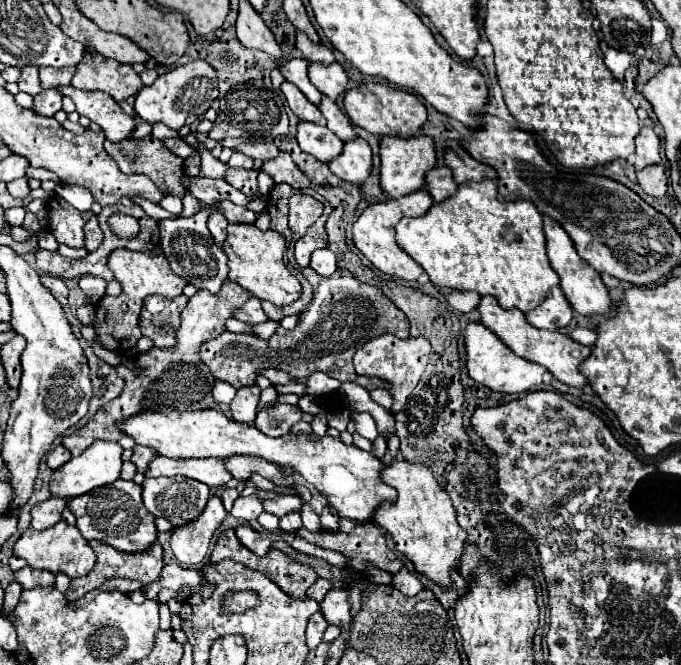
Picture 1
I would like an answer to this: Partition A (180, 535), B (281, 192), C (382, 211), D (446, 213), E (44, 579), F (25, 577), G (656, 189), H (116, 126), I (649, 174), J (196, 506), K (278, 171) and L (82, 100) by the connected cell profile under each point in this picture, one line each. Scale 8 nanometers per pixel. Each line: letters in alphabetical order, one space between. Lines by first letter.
A
B
C
D
E F
G I
H L
J
K

